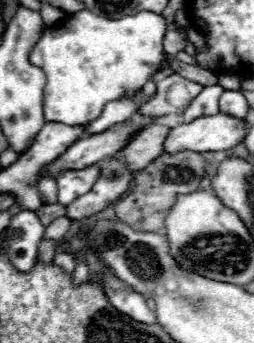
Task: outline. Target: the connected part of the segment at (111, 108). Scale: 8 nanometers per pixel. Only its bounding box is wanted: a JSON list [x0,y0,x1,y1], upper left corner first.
[86,81,156,135]

